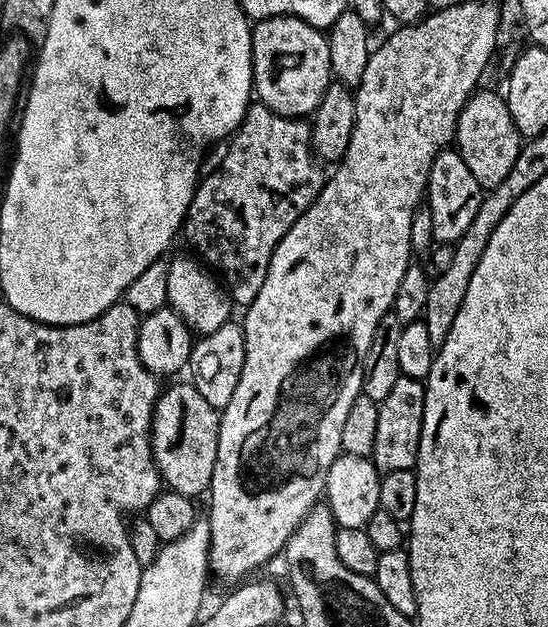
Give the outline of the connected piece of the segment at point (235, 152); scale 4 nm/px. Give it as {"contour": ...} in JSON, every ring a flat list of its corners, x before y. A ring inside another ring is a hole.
{"contour":[[261,103,248,105,243,122,235,128,226,146,225,155,219,158,216,169,196,185,181,233,196,249,194,252,221,278,232,302,246,307,257,299,257,291,261,291,261,283,265,283,277,243,281,243,289,227,297,223,299,216,315,202,323,189,325,172,324,166,312,154,310,124,297,117,277,115]]}

